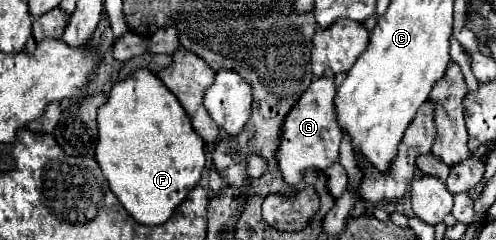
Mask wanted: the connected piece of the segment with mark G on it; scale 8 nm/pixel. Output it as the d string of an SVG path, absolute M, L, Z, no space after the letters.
M330 69L324 71L324 77L314 79L312 85L304 91L300 101L294 105L292 113L288 113L282 129L282 141L278 149L278 165L288 185L296 185L302 177L302 171L308 167L326 169L338 159L338 147L342 139L342 131L334 113L334 73Z

